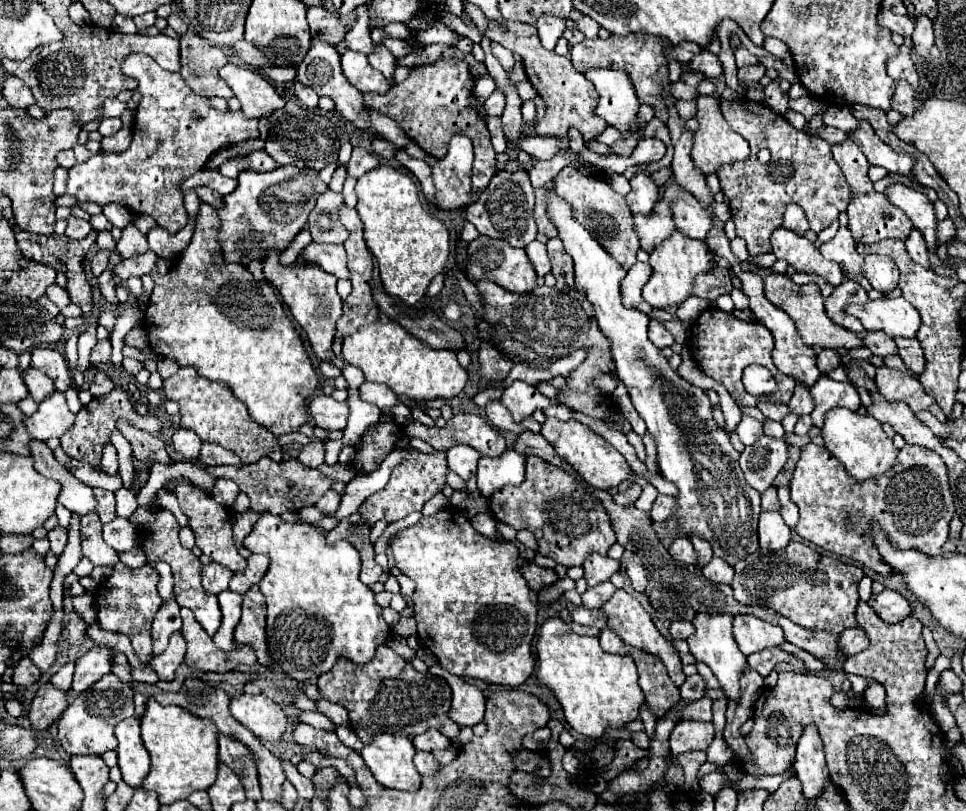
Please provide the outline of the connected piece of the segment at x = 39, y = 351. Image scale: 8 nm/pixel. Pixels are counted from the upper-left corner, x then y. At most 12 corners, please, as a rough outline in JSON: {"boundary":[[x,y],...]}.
{"boundary":[[33,348],[31,366],[51,376],[55,388],[71,386],[71,372],[61,352]]}

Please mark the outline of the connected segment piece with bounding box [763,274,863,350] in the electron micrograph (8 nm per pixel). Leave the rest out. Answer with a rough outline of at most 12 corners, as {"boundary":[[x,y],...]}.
{"boundary":[[763,278],[809,346],[863,348],[863,338],[827,318],[817,284]]}

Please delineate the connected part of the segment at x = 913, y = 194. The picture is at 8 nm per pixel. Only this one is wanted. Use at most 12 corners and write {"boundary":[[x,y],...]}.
{"boundary":[[905,184],[887,198],[911,218],[937,254],[937,218],[929,198]]}

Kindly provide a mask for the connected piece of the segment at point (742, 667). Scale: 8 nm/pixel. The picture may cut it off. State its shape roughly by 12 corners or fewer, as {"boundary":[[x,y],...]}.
{"boundary":[[697,614],[691,654],[739,700],[747,658],[731,614]]}

